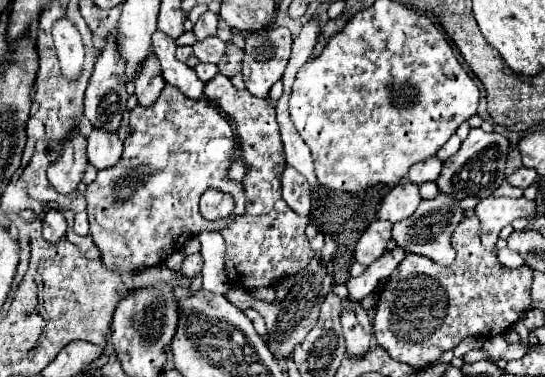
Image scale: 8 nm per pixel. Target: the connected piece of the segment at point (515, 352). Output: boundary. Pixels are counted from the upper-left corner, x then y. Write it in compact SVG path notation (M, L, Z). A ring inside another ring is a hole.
M497 335L497 337L485 339L483 351L487 351L491 361L499 361L499 359L513 361L513 359L519 359L519 357L525 355L527 345L523 345L523 343L507 343L503 339L503 335Z

